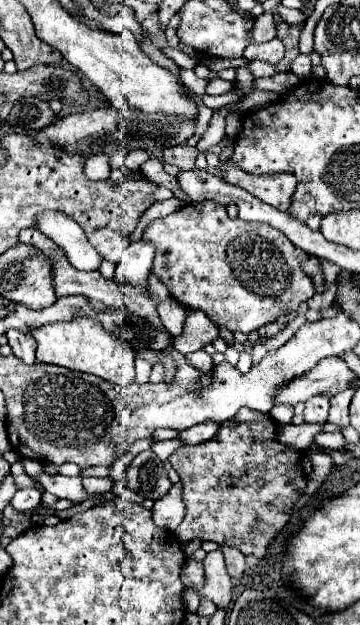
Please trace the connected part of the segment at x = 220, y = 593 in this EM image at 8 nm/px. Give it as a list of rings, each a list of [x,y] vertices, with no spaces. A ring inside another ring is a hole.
[[[221,550],[209,552],[203,564],[207,564],[207,582],[203,588],[193,590],[201,596],[211,598],[217,606],[227,606],[231,602],[231,578],[225,570]]]

